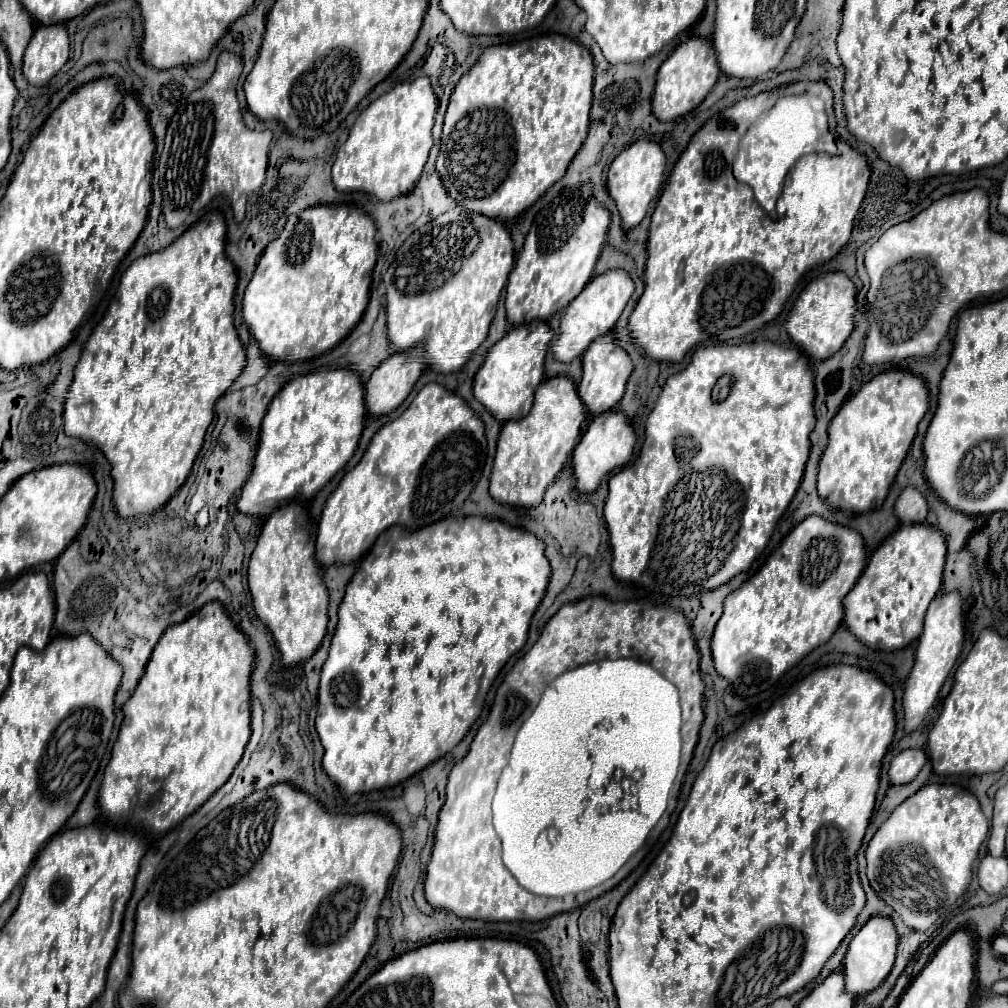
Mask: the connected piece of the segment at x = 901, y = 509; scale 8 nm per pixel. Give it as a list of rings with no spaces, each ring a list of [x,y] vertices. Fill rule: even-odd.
[[[906,487],[900,493],[900,497],[896,499],[894,513],[904,523],[924,523],[926,513],[928,513],[928,505],[916,487]]]

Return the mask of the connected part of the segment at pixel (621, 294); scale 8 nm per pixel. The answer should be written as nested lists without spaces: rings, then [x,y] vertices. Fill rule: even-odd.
[[[610,269],[602,275],[596,275],[582,289],[582,293],[566,307],[566,311],[562,315],[560,337],[552,345],[556,361],[570,363],[572,359],[580,357],[596,337],[608,333],[616,325],[620,313],[624,311],[624,305],[628,303],[628,297],[632,297],[632,293],[634,293],[634,281],[630,279],[630,275],[624,269]]]

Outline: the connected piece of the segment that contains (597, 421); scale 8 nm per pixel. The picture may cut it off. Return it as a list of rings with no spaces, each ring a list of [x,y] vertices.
[[[612,409],[612,411],[606,411],[598,417],[594,417],[572,453],[578,491],[580,493],[596,491],[600,481],[606,475],[610,475],[614,469],[624,467],[626,463],[630,463],[630,459],[634,455],[634,445],[636,445],[636,435],[628,423],[628,417],[620,409]]]

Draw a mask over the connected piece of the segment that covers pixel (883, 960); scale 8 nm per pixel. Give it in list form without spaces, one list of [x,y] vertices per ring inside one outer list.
[[[872,917],[868,923],[854,935],[850,941],[848,953],[844,957],[844,975],[846,975],[846,989],[848,993],[856,995],[866,995],[874,991],[886,975],[892,971],[894,959],[896,959],[896,947],[898,947],[898,933],[888,917]]]

